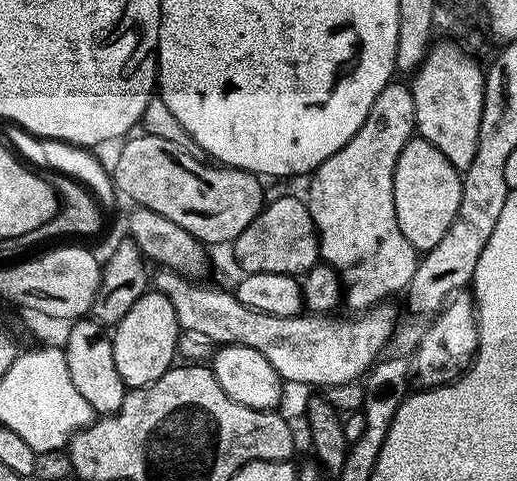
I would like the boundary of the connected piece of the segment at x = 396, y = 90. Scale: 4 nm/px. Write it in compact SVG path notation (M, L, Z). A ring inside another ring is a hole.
M393 81L386 85L386 89L382 89L382 93L378 93L378 101L374 101L374 105L362 125L362 129L358 129L358 133L354 133L352 140L346 145L342 145L342 149L338 149L338 153L334 153L334 157L330 157L323 165L311 172L310 180L312 179L312 184L308 187L306 202L320 240L320 259L328 263L340 274L343 291L342 299L346 307L348 303L349 309L352 310L349 312L363 313L371 311L373 307L391 300L388 299L391 295L396 295L399 291L401 294L407 288L409 281L414 277L414 269L418 262L418 252L415 247L410 245L410 241L406 241L406 237L402 237L402 229L398 229L398 217L394 213L394 169L398 161L398 153L402 153L402 149L408 144L408 140L413 138L415 131L416 114L414 113L414 97L412 96L411 86L407 82L399 83L399 81Z

